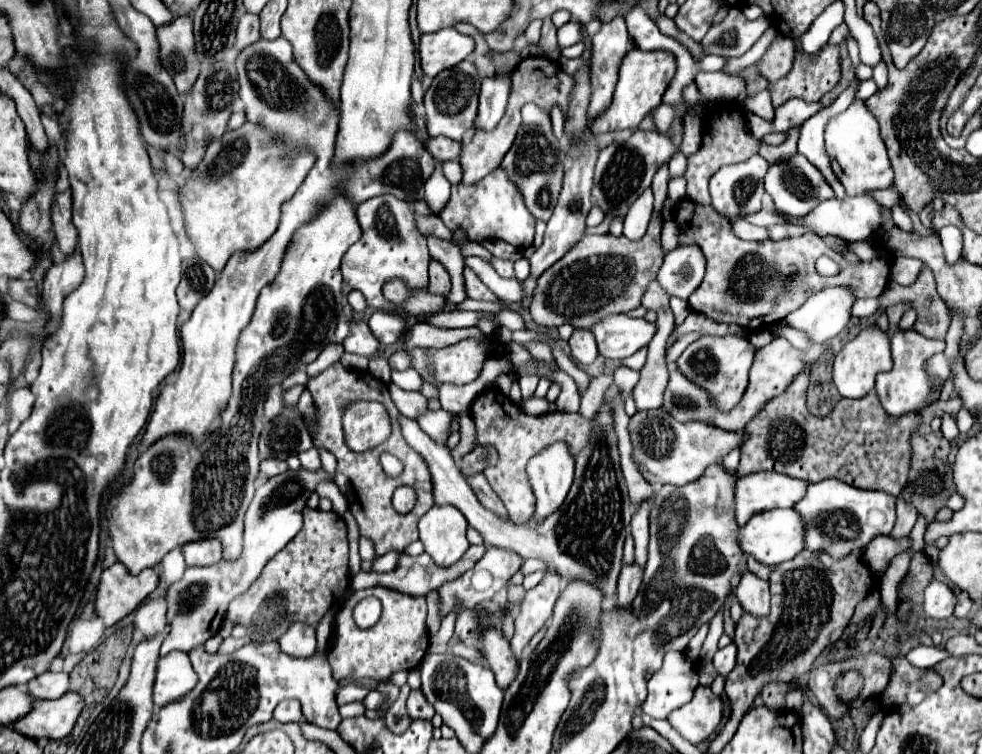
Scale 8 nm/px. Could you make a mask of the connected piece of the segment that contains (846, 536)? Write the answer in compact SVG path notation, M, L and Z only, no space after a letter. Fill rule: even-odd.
M822 479L808 483L804 499L794 505L806 523L806 549L826 551L832 557L846 557L852 551L864 549L874 537L890 535L896 523L896 499L882 491L866 491L850 487L838 479Z

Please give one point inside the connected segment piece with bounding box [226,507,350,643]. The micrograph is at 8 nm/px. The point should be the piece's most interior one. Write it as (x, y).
(300, 583)

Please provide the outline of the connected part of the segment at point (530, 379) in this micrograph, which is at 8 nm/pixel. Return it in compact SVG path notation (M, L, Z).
M526 375L526 377L522 377L518 383L520 383L520 389L522 389L522 399L528 399L528 397L532 397L534 391L536 391L538 377L536 377L536 375Z

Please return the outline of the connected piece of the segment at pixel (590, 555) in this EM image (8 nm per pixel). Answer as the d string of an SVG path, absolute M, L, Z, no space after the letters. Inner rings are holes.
M604 401L594 415L590 443L576 457L576 475L570 487L570 493L562 507L548 515L542 521L526 521L522 525L512 523L510 519L498 519L492 511L486 511L482 503L478 503L474 491L466 483L458 465L454 463L448 447L432 441L414 419L400 415L400 427L406 443L420 453L426 461L430 477L432 477L432 493L436 505L454 505L462 511L470 527L478 529L484 537L486 545L504 547L516 551L522 559L536 557L548 563L548 569L554 569L562 577L584 579L588 583L598 585L606 595L614 595L618 573L622 569L622 547L626 539L626 525L632 519L632 503L628 499L626 483L622 479L622 469L618 467L618 441L614 431L614 413L612 405Z

